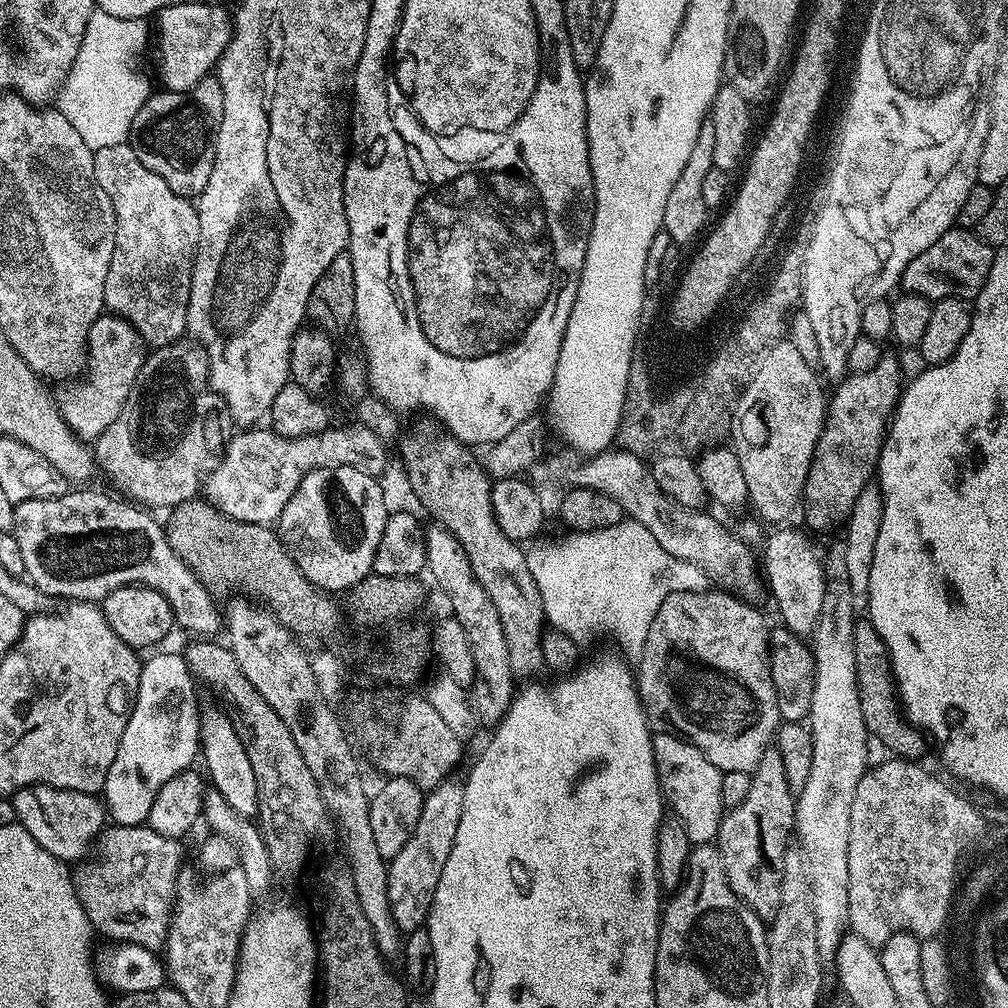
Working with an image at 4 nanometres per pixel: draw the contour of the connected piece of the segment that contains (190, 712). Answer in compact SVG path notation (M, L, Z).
M181 654L155 655L154 657L147 657L147 659L141 663L136 704L132 708L130 718L126 722L126 730L122 730L122 742L118 742L118 754L114 754L114 766L110 766L110 774L106 774L106 782L104 783L104 791L102 793L102 803L113 825L147 825L148 815L154 806L154 802L158 798L158 794L162 790L162 786L166 786L166 782L170 782L170 778L174 778L178 774L189 771L189 769L195 765L192 764L195 760L197 763L198 757L200 756L200 713L202 710L200 706L196 706L196 688L198 689L197 681L194 679L187 662Z

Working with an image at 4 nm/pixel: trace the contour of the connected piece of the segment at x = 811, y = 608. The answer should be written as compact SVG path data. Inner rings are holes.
M780 526L768 536L764 544L762 576L768 579L768 588L776 599L783 627L792 631L797 638L811 637L822 614L822 593L826 590L824 581L824 561L821 549L812 545L813 537L807 531L799 532L792 526Z

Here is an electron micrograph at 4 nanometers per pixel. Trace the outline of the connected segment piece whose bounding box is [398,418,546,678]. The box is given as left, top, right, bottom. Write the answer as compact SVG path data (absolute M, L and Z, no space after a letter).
M435 418L416 420L399 433L400 460L408 475L408 484L416 500L430 512L435 521L450 530L470 558L474 578L486 590L498 618L502 620L502 634L506 634L506 650L510 653L510 670L517 678L536 678L546 665L542 654L542 637L546 631L544 607L538 588L530 574L528 558L517 541L502 534L492 505L493 481L484 470L469 445L451 436L448 429Z

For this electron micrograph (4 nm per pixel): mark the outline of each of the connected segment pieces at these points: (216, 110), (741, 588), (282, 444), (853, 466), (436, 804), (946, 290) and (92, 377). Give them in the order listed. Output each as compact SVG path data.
M209 74L188 92L160 90L149 96L134 118L130 143L134 154L138 154L138 162L142 162L146 170L154 170L154 174L174 190L174 194L199 198L202 190L206 190L206 182L210 182L210 170L214 170L218 126L222 126L222 86L215 75Z
M623 450L598 452L596 455L587 458L576 458L573 464L568 464L561 470L560 476L565 480L565 485L568 488L598 490L598 494L606 494L610 498L614 498L614 502L618 502L618 506L622 506L625 517L646 526L646 530L650 530L650 534L654 534L658 546L662 546L662 550L666 550L666 554L670 554L682 562L690 562L694 566L698 566L715 583L716 580L720 583L717 585L723 586L736 594L748 594L744 592L755 590L756 576L758 580L758 562L757 559L755 562L752 558L747 546L734 533L727 532L710 513L706 512L707 510L687 508L680 505L672 496L664 494L652 477L649 465L641 457Z
M356 422L353 428L329 426L318 434L310 434L302 438L282 438L268 426L252 426L237 432L240 433L233 440L231 437L227 441L220 465L204 477L202 496L223 516L228 516L231 520L241 520L247 524L275 525L279 521L282 510L286 510L286 504L298 490L302 478L306 478L306 474L310 474L315 468L334 469L338 466L350 466L377 478L383 477L383 472L388 468L385 441L362 422Z
M881 355L874 370L866 370L866 374L853 372L845 375L835 388L836 393L833 396L831 393L826 406L824 429L802 497L802 516L804 512L804 520L813 533L830 532L839 524L840 527L847 525L854 502L858 502L858 494L862 494L867 484L873 483L884 437L888 435L888 426L892 423L892 414L902 391L897 357Z
M459 779L443 780L438 787L431 789L424 797L422 818L418 818L418 826L414 826L414 834L410 834L406 846L398 850L396 857L387 861L386 894L390 900L390 914L394 914L394 922L401 933L413 932L428 923L438 878L446 866L446 858L450 858L450 849L454 846L454 834L458 834L458 821L462 819L463 801L464 785Z
M954 226L946 230L946 234L942 234L934 246L930 246L930 250L922 250L922 254L918 254L918 258L906 266L900 276L899 287L904 292L925 296L933 302L951 296L975 298L990 274L993 255L993 245L986 243L975 231Z
M101 314L88 331L86 371L80 385L64 382L55 389L54 399L66 426L85 442L94 442L122 414L126 398L130 398L138 374L144 365L146 345L140 335L121 316Z

